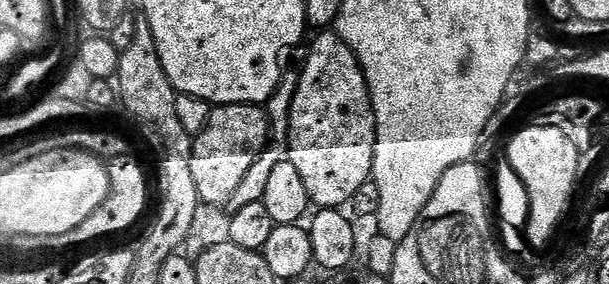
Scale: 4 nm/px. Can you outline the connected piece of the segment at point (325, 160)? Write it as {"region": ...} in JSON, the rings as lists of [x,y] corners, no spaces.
{"region":[[[323,31],[316,37],[319,38],[312,43],[303,61],[303,69],[298,70],[299,82],[287,120],[286,160],[297,167],[312,206],[339,209],[346,201],[347,204],[354,202],[357,191],[372,180],[375,171],[375,112],[357,55],[353,55],[351,48],[334,31]]]}

